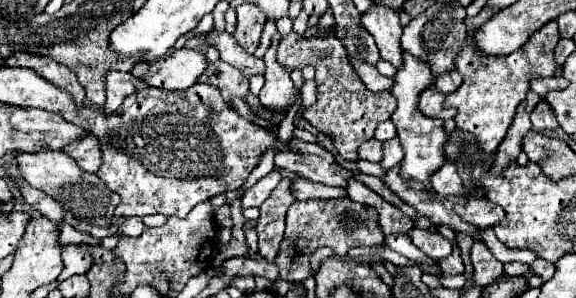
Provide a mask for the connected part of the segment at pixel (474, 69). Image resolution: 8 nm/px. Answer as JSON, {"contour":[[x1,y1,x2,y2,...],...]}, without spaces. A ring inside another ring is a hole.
{"contour":[[557,21,547,23,541,27,541,31,535,31,525,47,511,55,495,57,479,53,471,39,465,39,461,53,455,59,457,71,463,75,463,85,453,93,445,97,443,107,455,107,455,123,457,129,463,133,473,133,475,143,481,151,481,157,493,157,501,139,507,135,509,125,513,121,517,105,525,99,529,91,529,81,535,77,551,77,555,75,557,63,553,59,553,49,559,41,557,33]]}

